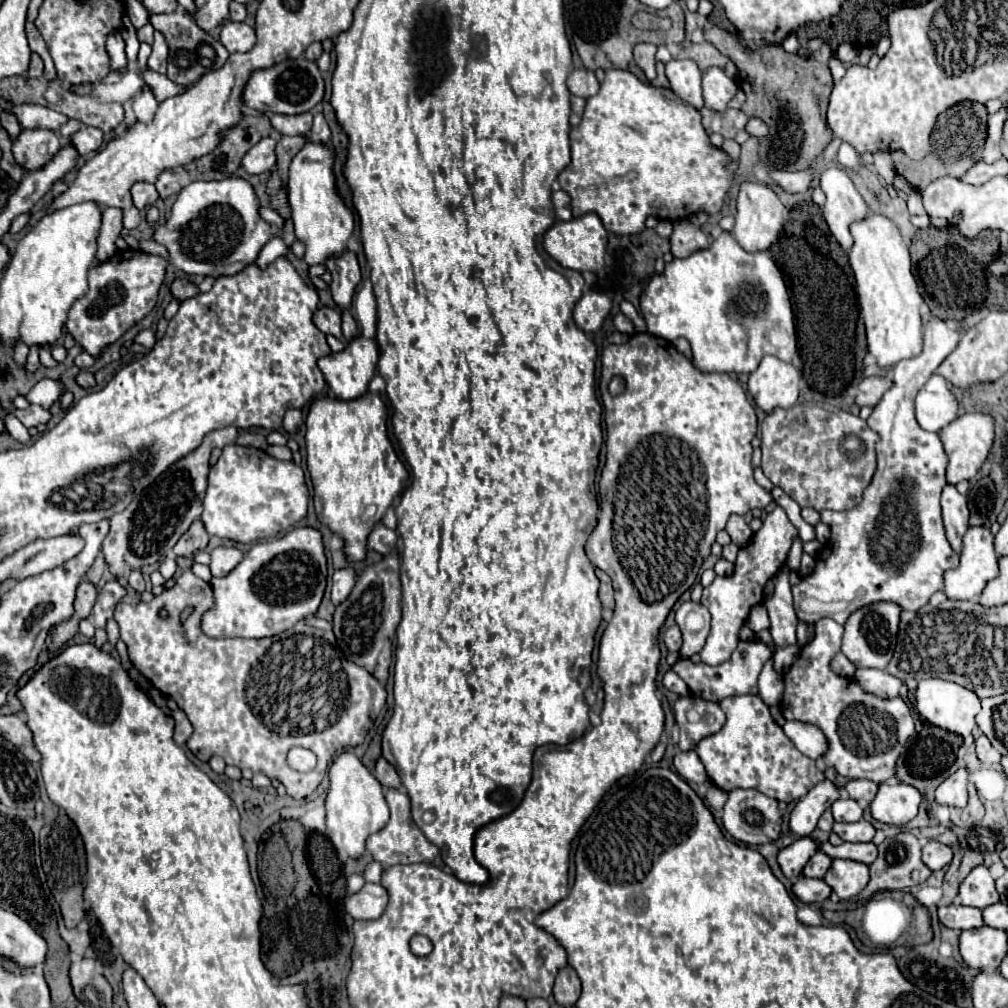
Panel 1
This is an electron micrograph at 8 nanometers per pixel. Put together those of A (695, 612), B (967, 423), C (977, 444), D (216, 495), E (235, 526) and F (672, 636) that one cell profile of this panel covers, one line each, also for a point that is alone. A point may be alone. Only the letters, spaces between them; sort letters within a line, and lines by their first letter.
A
B C
D E
F

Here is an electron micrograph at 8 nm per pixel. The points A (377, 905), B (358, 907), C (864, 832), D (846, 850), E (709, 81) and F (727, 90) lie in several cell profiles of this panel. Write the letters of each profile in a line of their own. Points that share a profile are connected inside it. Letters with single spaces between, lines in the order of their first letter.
A B
C
D
E F

